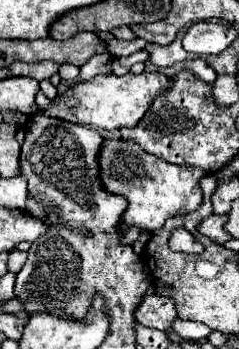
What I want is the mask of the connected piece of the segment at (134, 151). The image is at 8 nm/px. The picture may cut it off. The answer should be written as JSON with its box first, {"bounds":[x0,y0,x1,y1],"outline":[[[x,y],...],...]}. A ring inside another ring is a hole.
{"bounds":[99,140,205,232],"outline":[[[105,140],[99,162],[101,162],[101,182],[105,182],[105,190],[123,194],[129,202],[123,214],[125,226],[137,226],[155,232],[165,224],[165,220],[189,214],[191,210],[197,210],[197,206],[201,204],[203,192],[199,182],[205,176],[205,170],[197,166],[185,168],[165,162],[161,158],[145,154],[135,142],[125,140]]]}

